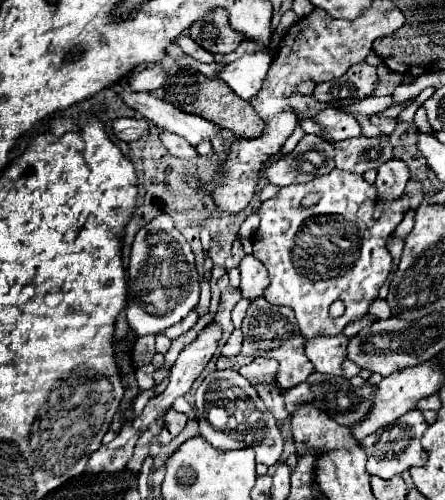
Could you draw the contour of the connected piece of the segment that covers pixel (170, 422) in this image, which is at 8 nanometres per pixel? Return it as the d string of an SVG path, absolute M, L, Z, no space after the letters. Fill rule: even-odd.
M173 408L167 412L167 424L165 424L165 428L163 428L163 432L157 436L157 440L155 442L159 442L159 444L169 444L183 428L185 428L185 424L187 424L187 414L181 414L181 412L175 412Z

